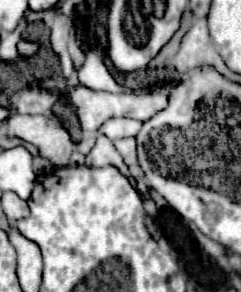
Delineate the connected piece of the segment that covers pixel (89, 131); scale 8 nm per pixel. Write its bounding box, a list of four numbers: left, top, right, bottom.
[62,85,166,155]

